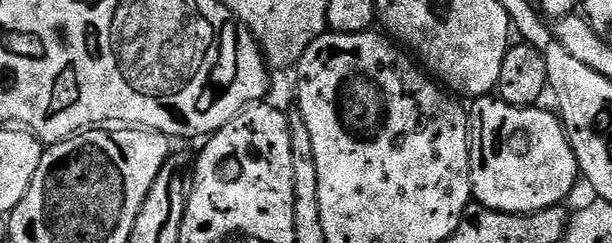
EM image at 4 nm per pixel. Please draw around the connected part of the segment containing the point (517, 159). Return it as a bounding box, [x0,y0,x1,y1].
[469,96,581,214]

